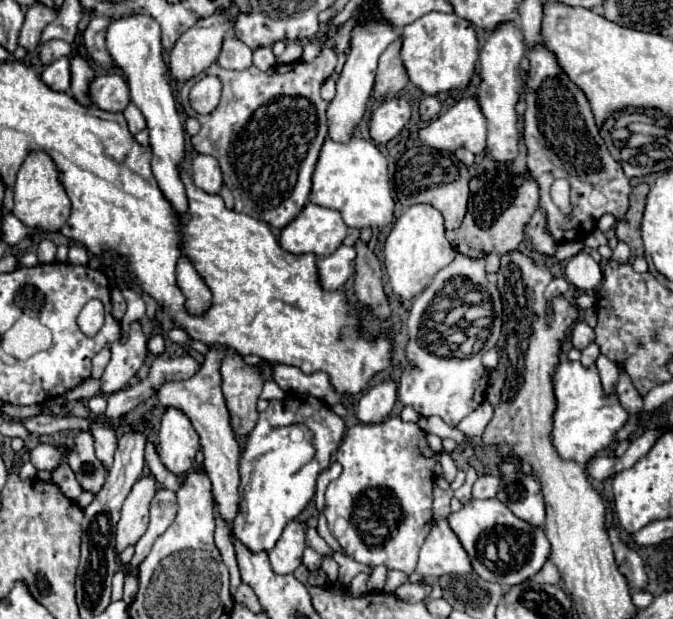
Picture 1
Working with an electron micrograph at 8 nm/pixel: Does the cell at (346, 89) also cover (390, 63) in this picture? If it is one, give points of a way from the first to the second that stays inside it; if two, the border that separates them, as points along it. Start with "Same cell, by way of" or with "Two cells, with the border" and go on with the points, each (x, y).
Two cells, with the border (372, 95), (378, 60), (391, 43), (400, 39)

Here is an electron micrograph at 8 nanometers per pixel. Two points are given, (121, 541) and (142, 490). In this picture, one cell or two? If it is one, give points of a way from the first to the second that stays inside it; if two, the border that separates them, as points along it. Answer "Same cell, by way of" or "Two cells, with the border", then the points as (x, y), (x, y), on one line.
Same cell, by way of (131, 516)

